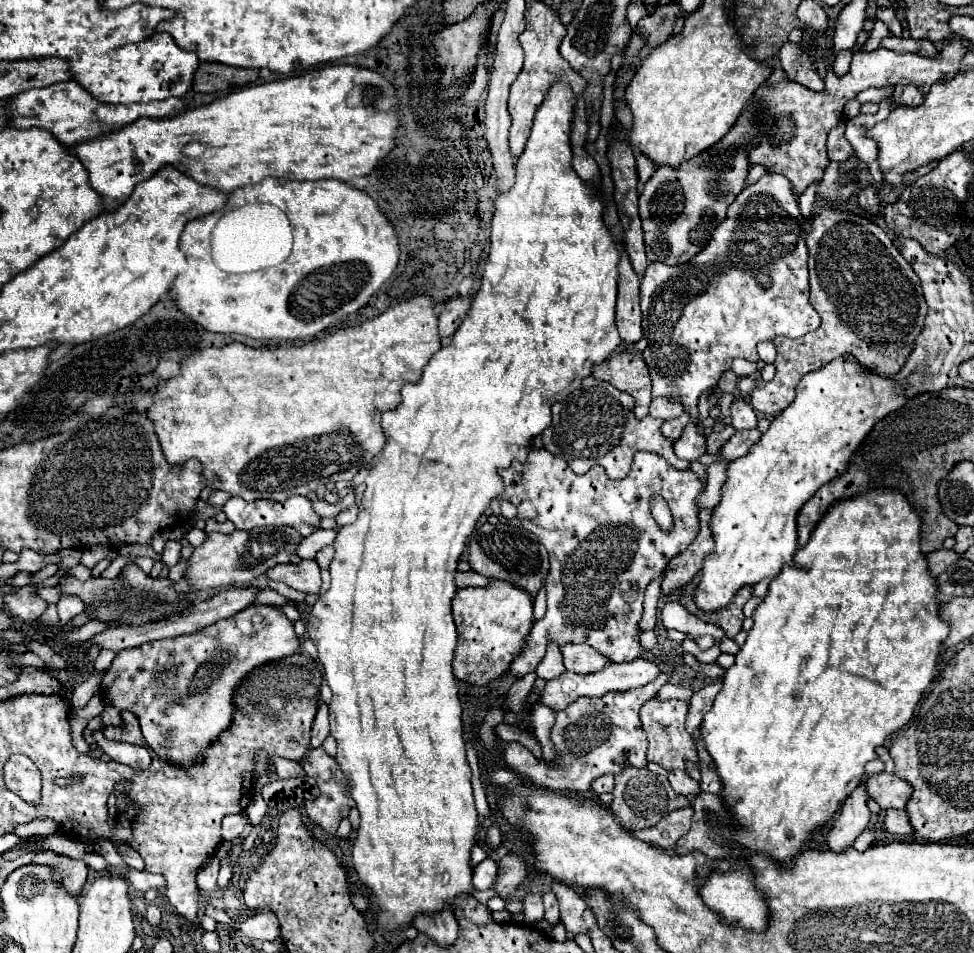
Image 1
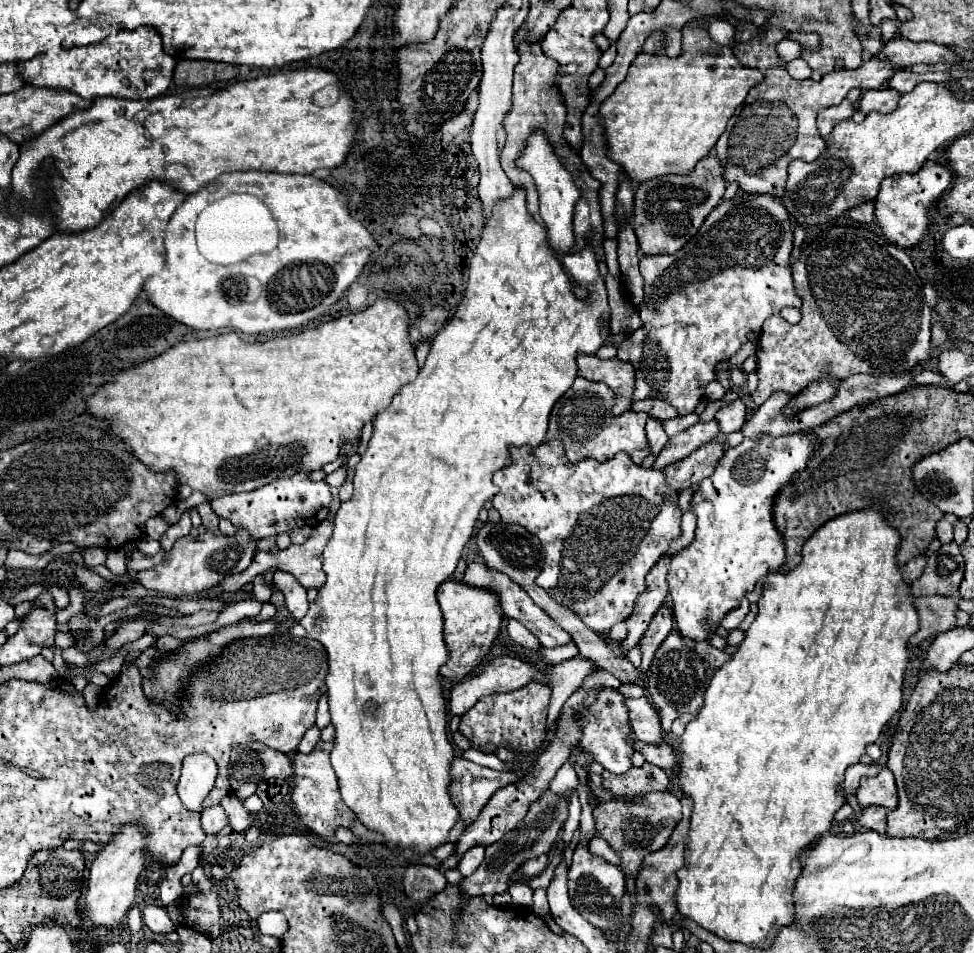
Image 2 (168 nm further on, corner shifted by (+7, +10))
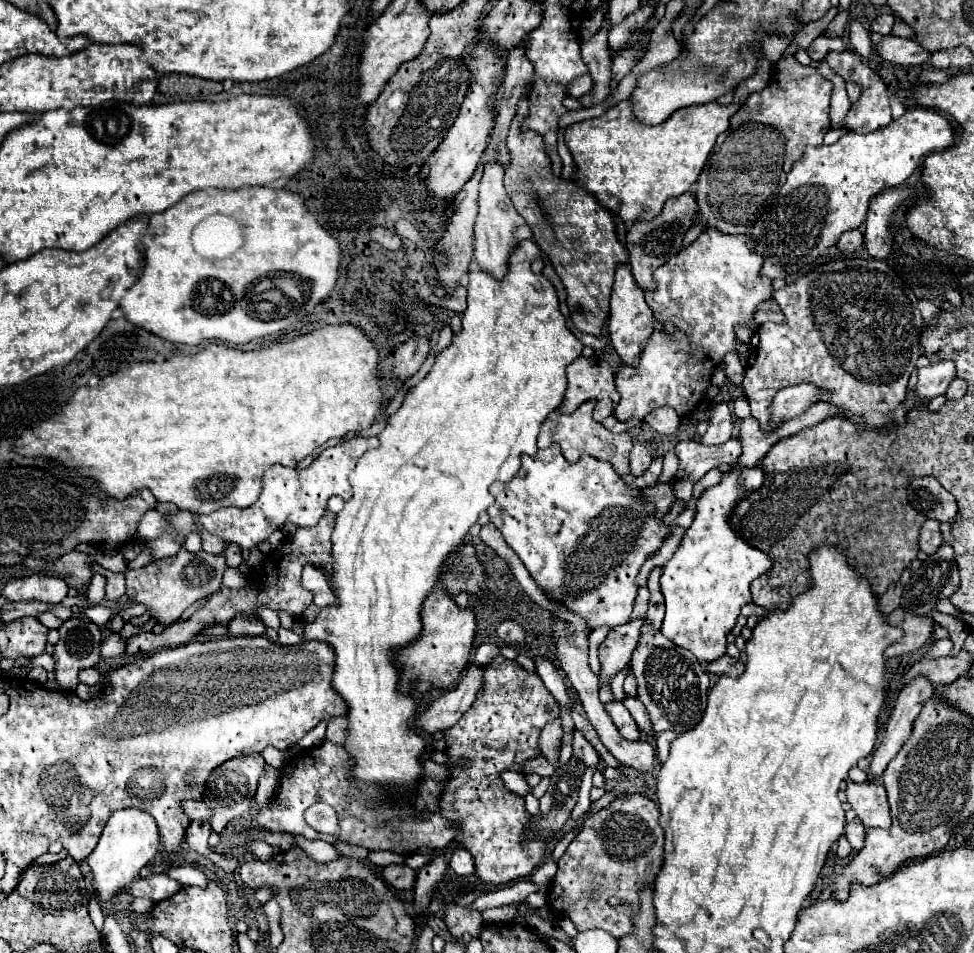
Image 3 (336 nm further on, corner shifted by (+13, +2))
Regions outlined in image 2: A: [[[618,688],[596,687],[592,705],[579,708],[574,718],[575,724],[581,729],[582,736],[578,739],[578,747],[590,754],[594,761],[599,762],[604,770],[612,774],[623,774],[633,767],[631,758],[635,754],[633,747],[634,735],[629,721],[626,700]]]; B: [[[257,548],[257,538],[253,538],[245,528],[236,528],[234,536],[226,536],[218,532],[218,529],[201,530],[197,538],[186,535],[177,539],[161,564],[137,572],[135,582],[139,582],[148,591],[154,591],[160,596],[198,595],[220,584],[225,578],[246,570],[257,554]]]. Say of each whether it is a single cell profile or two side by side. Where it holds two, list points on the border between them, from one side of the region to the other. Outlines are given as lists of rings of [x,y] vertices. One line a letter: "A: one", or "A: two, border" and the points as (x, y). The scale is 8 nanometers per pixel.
A: one
B: one

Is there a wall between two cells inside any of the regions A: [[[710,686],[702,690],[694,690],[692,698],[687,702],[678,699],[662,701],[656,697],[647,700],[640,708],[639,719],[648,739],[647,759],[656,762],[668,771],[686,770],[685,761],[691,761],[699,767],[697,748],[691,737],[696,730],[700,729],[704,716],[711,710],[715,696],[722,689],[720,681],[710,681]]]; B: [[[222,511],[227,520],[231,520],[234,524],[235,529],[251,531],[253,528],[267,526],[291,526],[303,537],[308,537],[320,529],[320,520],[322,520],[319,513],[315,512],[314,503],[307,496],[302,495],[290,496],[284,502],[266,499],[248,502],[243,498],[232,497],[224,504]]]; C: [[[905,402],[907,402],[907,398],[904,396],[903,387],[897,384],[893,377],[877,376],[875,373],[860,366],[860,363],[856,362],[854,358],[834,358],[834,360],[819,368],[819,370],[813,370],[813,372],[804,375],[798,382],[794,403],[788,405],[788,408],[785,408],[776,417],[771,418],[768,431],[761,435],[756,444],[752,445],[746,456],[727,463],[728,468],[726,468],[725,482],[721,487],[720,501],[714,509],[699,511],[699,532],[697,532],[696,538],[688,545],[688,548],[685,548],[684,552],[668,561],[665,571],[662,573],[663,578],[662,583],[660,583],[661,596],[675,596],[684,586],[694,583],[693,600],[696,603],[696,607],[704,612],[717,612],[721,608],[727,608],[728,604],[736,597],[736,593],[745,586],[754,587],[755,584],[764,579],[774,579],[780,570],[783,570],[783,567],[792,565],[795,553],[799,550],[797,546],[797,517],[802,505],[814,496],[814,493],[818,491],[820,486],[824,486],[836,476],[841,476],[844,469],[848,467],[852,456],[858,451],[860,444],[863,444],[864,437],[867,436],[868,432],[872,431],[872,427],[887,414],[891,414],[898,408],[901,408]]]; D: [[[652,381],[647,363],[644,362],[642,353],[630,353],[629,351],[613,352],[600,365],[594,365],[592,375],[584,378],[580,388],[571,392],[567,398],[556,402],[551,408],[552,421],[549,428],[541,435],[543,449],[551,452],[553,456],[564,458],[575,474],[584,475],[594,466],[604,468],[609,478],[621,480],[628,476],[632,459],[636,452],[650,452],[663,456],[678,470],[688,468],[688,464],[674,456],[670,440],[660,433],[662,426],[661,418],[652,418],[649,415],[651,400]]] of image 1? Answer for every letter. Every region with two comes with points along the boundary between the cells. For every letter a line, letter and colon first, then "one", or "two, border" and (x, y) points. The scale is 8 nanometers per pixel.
A: two, border (688, 702), (684, 726), (690, 735)
B: one
C: two, border (711, 510), (708, 525), (714, 545), (703, 558), (694, 582)
D: two, border (591, 375), (625, 391), (633, 399), (632, 413), (637, 418), (648, 415)

